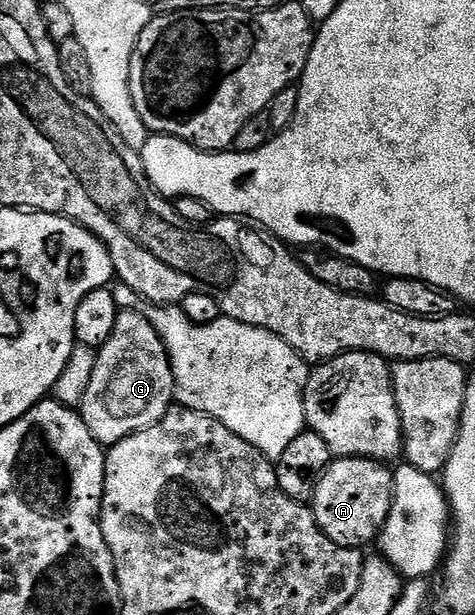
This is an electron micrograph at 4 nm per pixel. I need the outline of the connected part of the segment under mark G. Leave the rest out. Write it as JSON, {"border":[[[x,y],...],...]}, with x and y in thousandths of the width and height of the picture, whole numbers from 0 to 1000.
{"border":[[[297,502],[257,504],[244,520],[244,533],[236,533],[236,546],[227,546],[227,553],[204,571],[194,618],[185,618],[185,631],[177,637],[168,672],[177,689],[185,689],[185,702],[194,702],[194,709],[202,709],[217,727],[236,727],[253,715],[335,686],[358,668],[368,647],[366,600],[328,533]]]}

